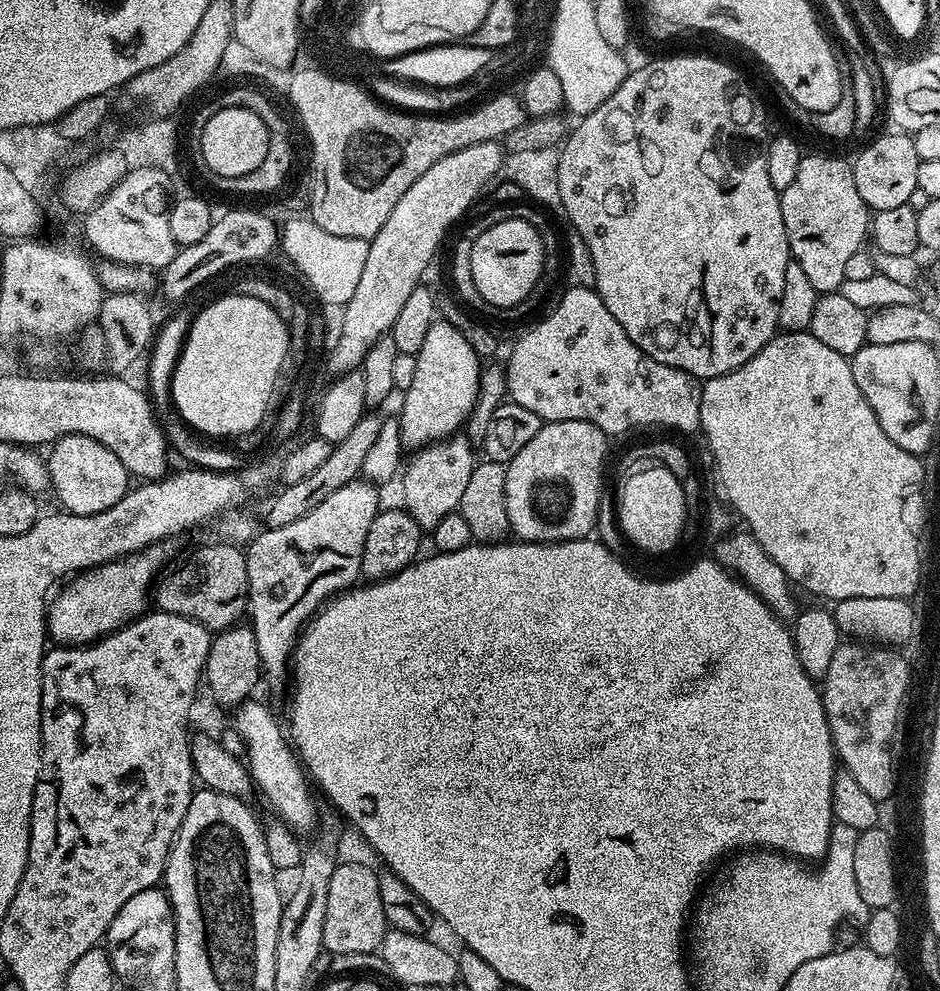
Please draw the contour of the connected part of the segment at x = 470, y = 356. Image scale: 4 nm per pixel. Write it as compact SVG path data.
M437 319L426 330L426 339L414 357L416 369L404 392L404 405L398 411L400 441L416 450L425 444L445 439L457 431L472 414L480 385L482 360L466 338L445 319Z

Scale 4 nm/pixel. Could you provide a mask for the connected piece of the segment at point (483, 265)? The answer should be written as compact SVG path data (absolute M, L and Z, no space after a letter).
M507 220L490 226L476 240L472 241L470 252L470 271L478 294L488 306L496 310L507 309L522 303L537 290L536 283L544 271L544 248L538 230L530 222Z

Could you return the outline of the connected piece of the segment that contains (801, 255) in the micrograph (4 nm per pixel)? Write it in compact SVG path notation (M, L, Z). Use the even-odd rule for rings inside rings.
M805 155L798 166L798 174L790 186L780 193L782 222L786 226L788 251L791 259L802 266L806 278L818 294L835 292L844 283L845 263L856 251L863 249L870 232L870 209L862 202L858 186L854 186L851 163L846 159L835 160L832 156Z

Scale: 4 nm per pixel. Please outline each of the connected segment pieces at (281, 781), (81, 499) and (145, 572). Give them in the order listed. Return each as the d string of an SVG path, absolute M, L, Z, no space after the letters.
M249 698L233 709L232 724L244 740L244 758L252 782L258 790L260 788L269 804L276 810L276 816L292 832L300 836L308 833L316 822L314 800L308 790L310 786L303 765L287 743L283 729L280 730L271 710L256 701L256 698Z
M61 436L47 453L48 478L51 491L60 499L59 507L74 516L89 516L110 510L130 491L130 474L126 466L109 448L89 436Z
M163 543L151 544L149 548L143 548L141 552L133 552L132 555L124 557L123 560L112 560L108 564L100 565L99 568L85 571L83 574L69 579L63 585L65 588L60 593L57 591L47 605L47 635L51 639L53 636L56 639L53 641L60 646L87 646L93 640L98 640L110 632L115 632L117 628L123 628L125 624L129 623L130 617L133 614L143 613L145 611L144 603L147 600L149 603L150 600L150 589L153 587L158 573L165 567L164 547L165 545Z

